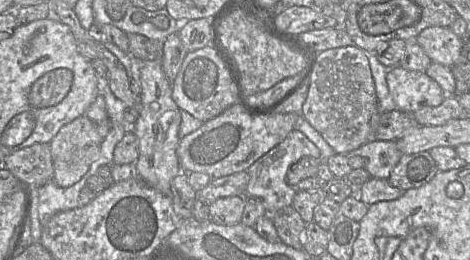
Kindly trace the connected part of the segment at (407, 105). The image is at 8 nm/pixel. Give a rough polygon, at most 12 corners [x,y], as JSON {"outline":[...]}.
{"outline":[[395,66],[386,80],[408,114],[445,98],[425,72]]}

